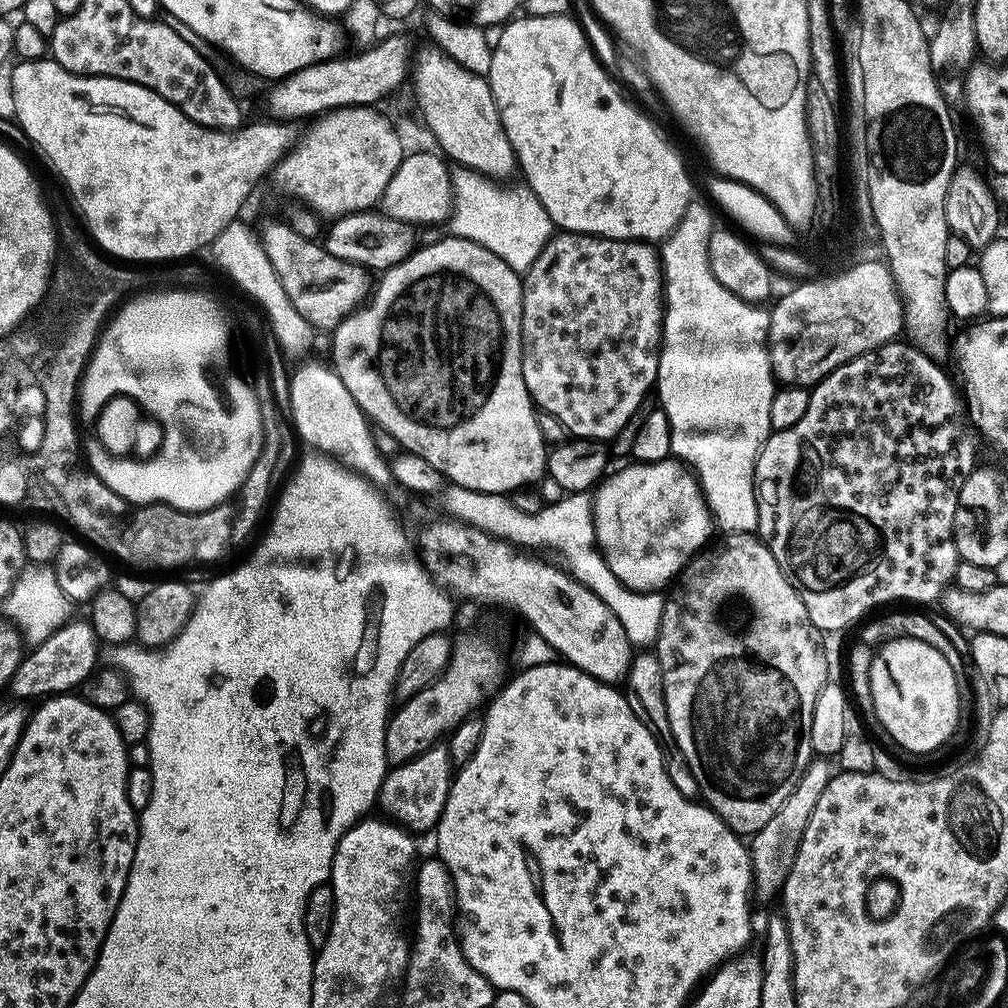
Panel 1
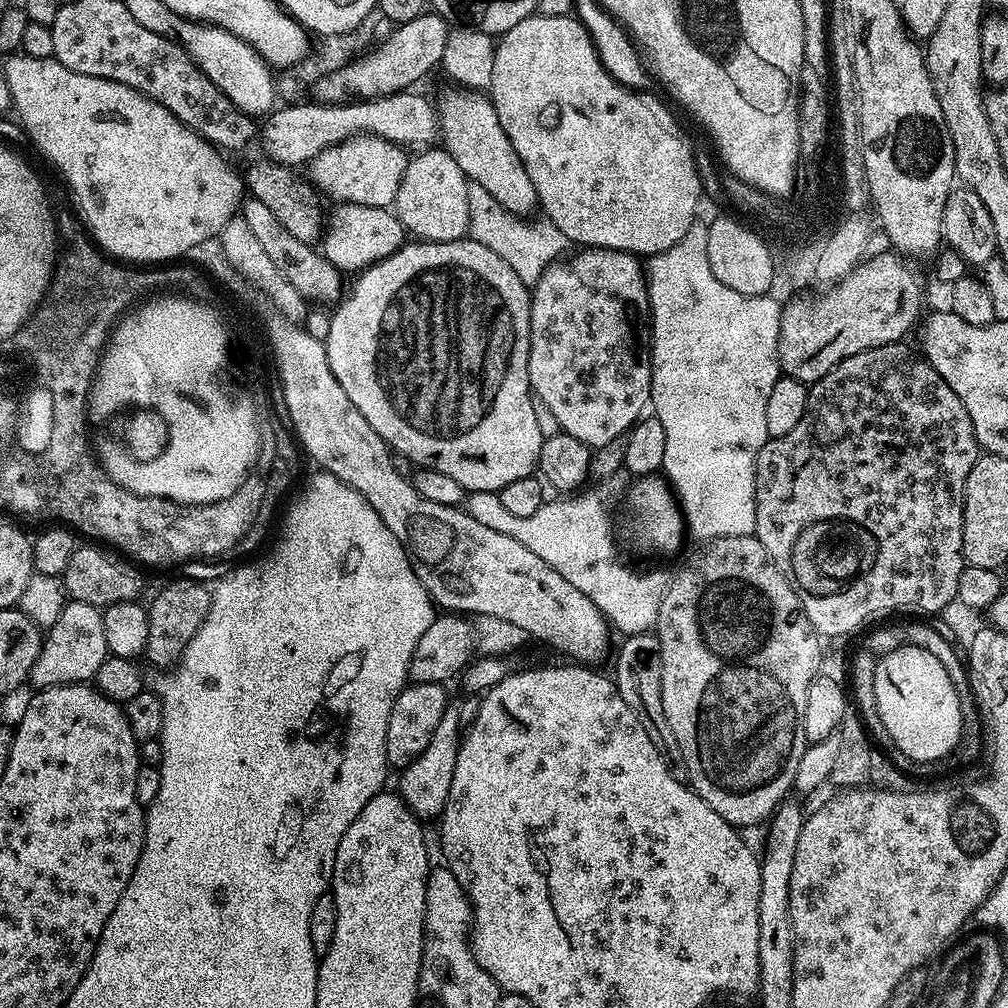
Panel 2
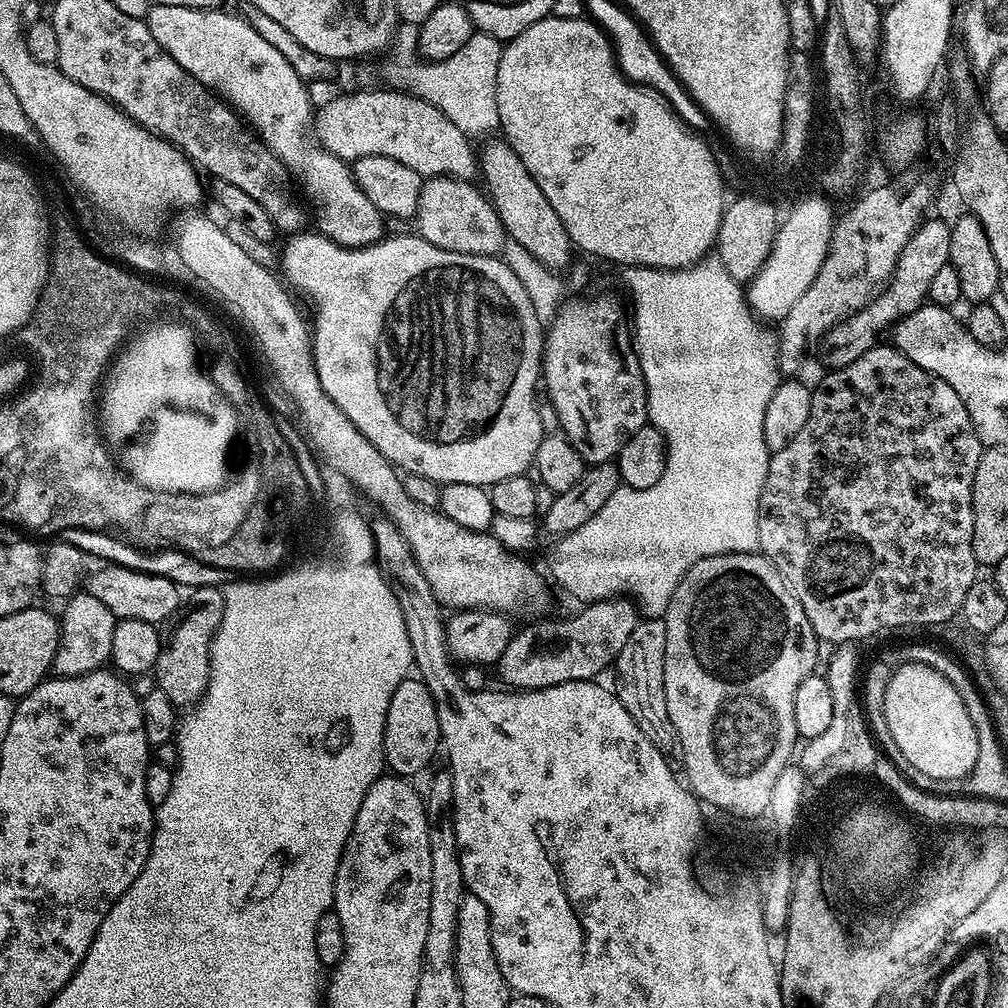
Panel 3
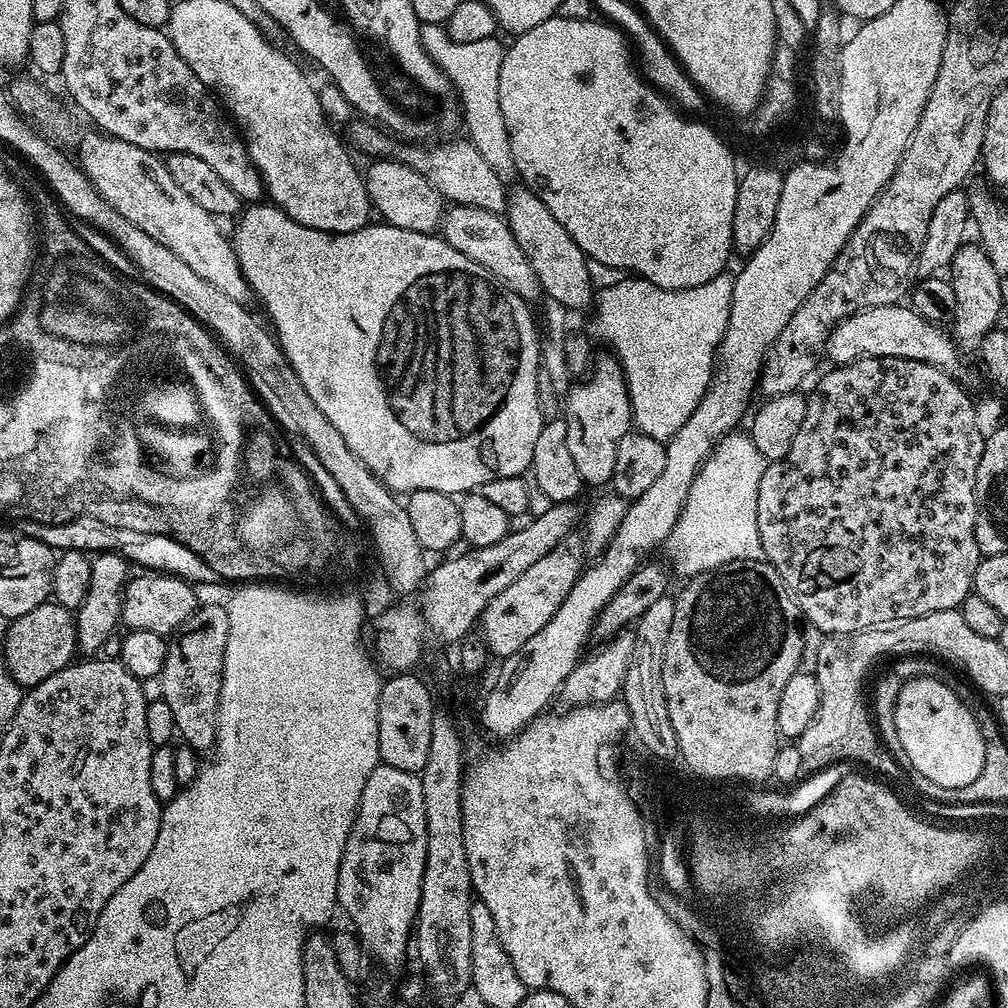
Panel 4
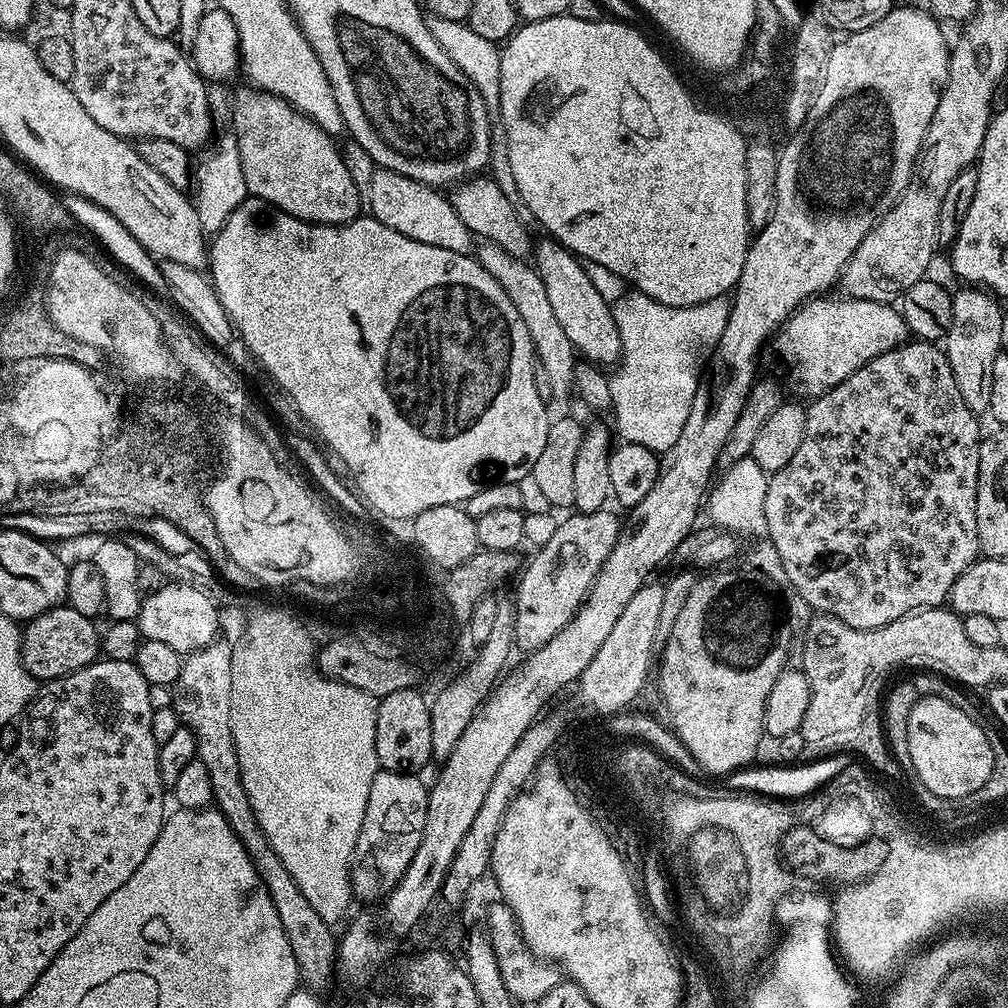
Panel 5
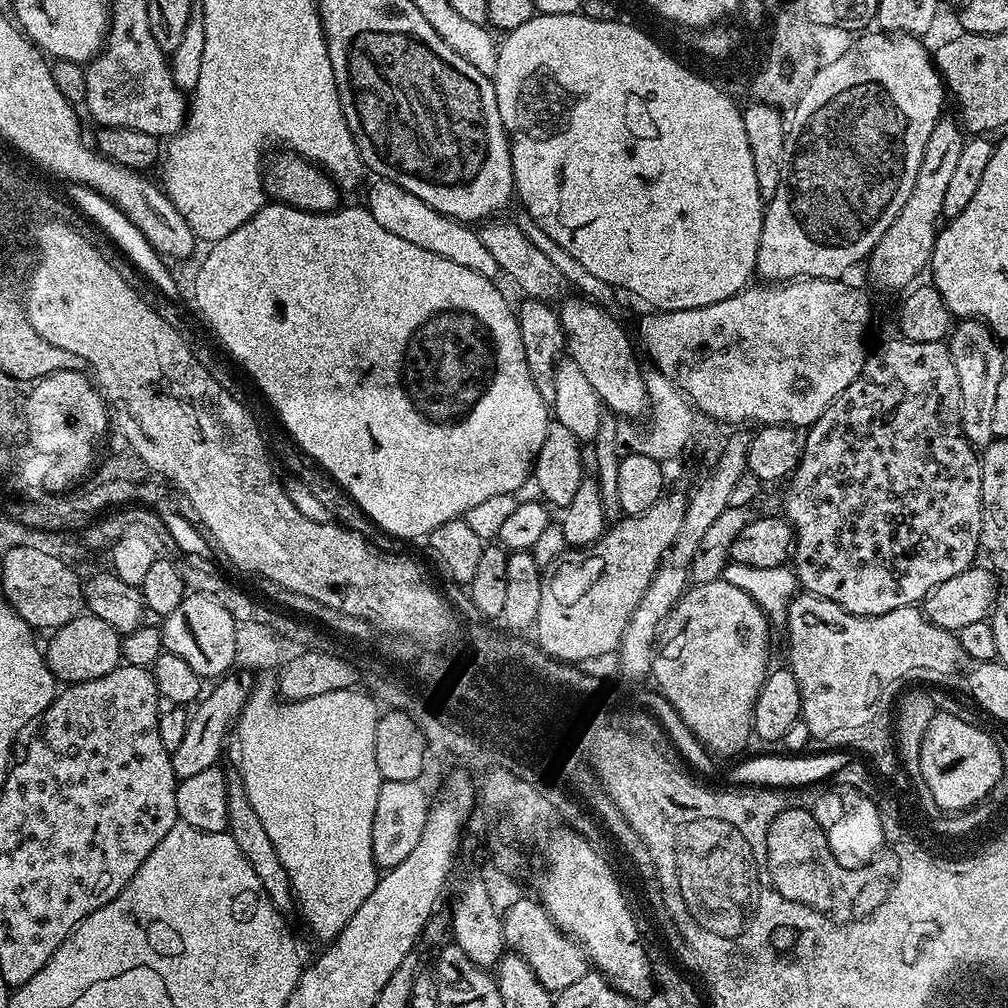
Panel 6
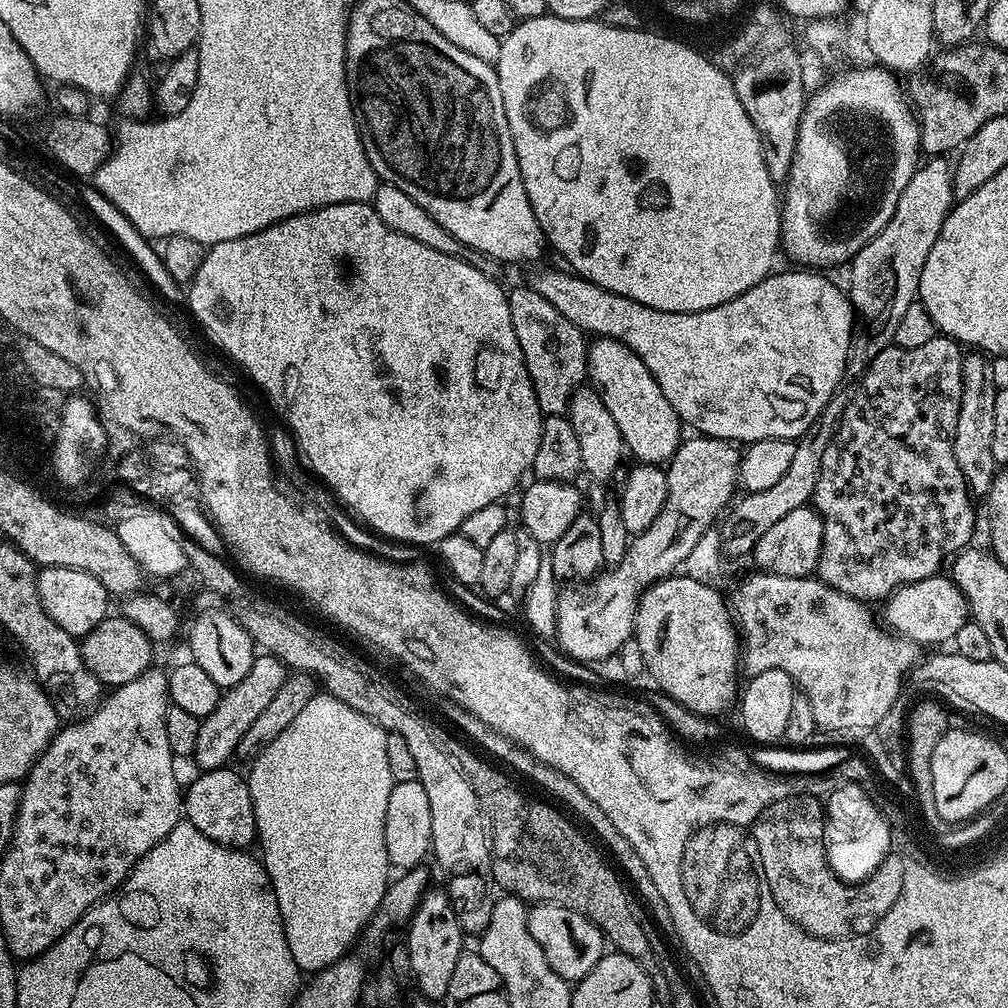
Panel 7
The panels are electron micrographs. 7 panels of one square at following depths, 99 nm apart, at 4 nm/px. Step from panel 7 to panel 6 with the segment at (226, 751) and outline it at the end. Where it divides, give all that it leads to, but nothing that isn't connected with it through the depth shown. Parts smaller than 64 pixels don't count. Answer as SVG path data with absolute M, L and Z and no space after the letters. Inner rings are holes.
M244 674L240 684L232 678L224 678L219 681L220 684L212 693L205 695L199 701L198 707L188 717L186 726L186 735L178 745L178 750L171 752L172 765L177 781L191 778L194 774L199 774L201 770L210 770L221 763L220 751L224 748L224 731L227 728L235 729L237 727L242 710L248 701L248 695L251 694L254 687L254 681L251 675Z

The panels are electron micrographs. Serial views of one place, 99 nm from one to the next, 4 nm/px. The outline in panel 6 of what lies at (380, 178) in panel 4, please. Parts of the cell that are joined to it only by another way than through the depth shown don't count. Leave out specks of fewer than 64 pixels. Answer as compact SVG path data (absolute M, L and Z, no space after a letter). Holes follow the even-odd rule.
M379 178L373 181L368 188L366 207L370 214L374 214L378 226L383 226L385 230L390 230L390 234L403 238L413 246L430 250L430 254L442 254L442 258L450 258L450 262L458 262L458 266L466 266L466 270L474 270L474 274L482 274L487 280L495 281L501 275L498 262L494 262L490 250L482 246L482 238L475 227L456 220L453 216L442 215L434 210L434 206L426 206L422 198L414 198L414 194L398 186L398 182Z

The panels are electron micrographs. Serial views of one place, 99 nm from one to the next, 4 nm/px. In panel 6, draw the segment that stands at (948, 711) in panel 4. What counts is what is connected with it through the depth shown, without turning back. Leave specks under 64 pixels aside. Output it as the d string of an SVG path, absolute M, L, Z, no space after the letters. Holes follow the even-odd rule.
M936 712L922 738L922 778L926 778L934 802L945 813L975 808L993 794L1000 775L1006 770L1001 745L996 745L991 734L981 728L979 723L971 724L953 714Z

